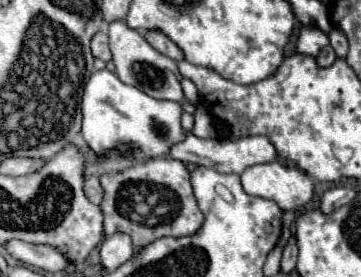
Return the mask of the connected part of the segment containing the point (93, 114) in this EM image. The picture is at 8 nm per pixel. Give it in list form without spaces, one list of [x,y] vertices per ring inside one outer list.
[[[107,69],[95,71],[83,91],[81,101],[83,111],[83,137],[89,147],[105,155],[111,147],[135,147],[133,157],[163,157],[169,153],[169,147],[183,139],[181,129],[181,103],[173,101],[157,101],[137,87],[125,85],[119,77]]]

